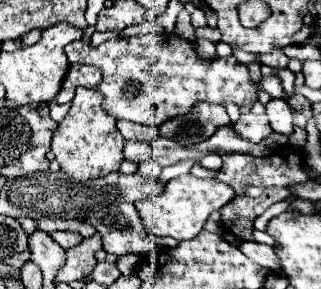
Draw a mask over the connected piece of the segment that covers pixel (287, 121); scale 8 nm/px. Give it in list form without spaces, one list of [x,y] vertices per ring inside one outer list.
[[[271,99],[267,103],[267,115],[271,119],[271,127],[279,135],[291,135],[295,125],[293,125],[293,115],[291,107],[287,105],[285,99]]]

